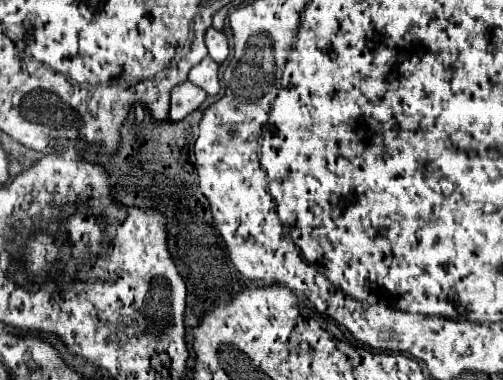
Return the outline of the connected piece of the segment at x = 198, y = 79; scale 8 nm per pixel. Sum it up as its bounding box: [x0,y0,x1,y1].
[188,56,220,96]

